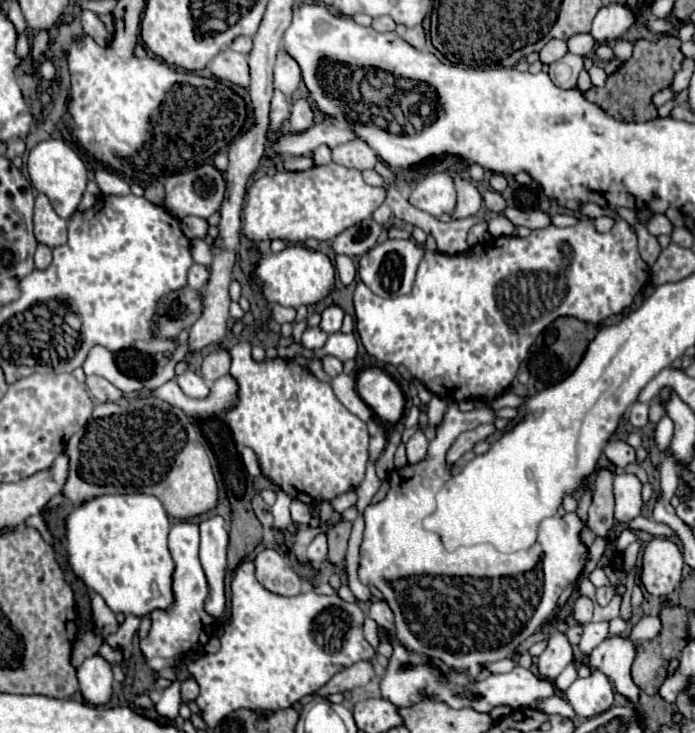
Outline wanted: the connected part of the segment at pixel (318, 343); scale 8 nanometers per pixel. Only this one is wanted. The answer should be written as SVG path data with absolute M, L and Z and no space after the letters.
M318 326L316 328L308 328L304 334L302 334L302 344L308 348L308 350L316 350L316 348L322 348L324 342L326 342L328 334L322 332Z

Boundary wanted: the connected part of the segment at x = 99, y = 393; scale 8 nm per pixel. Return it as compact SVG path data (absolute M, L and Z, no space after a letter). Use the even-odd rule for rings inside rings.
M86 376L86 388L98 402L118 402L124 392L100 376Z

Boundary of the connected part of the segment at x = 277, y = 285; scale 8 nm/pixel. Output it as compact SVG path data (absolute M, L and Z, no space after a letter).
M288 246L278 254L262 256L256 264L258 280L262 280L262 296L268 302L298 308L300 304L316 304L334 286L334 266L328 256L304 246Z

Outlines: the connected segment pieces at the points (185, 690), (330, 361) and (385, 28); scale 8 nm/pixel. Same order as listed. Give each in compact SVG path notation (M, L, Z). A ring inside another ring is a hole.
M188 676L186 680L182 680L182 702L194 700L198 696L198 682L194 676Z
M324 356L322 358L322 364L324 364L324 370L326 370L326 374L328 376L338 376L338 374L342 374L342 362L338 360L338 358L334 358L334 356Z
M380 16L380 18L374 18L372 28L378 30L378 32L392 32L396 28L396 24L394 24L394 20L390 16Z

